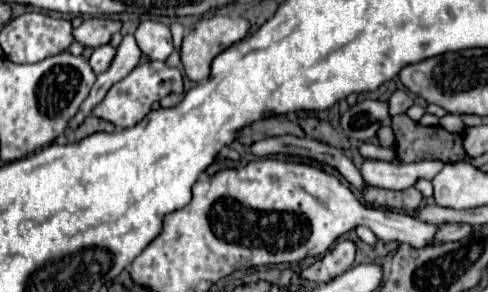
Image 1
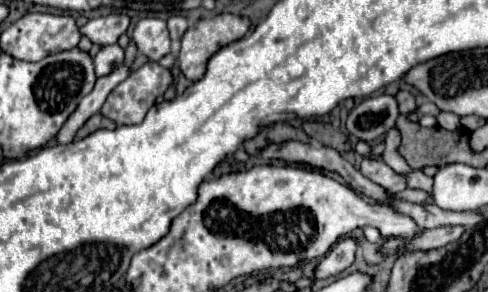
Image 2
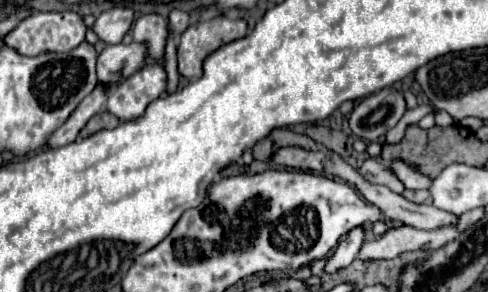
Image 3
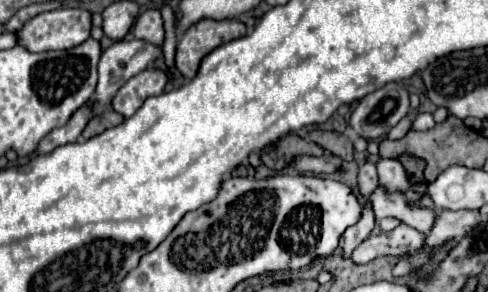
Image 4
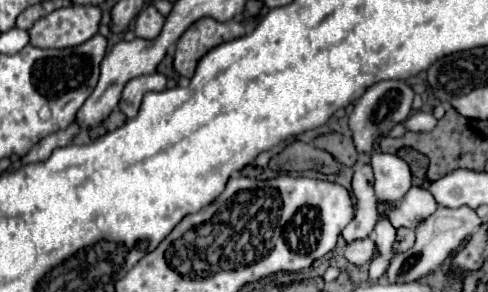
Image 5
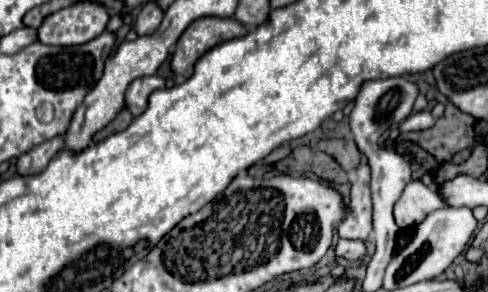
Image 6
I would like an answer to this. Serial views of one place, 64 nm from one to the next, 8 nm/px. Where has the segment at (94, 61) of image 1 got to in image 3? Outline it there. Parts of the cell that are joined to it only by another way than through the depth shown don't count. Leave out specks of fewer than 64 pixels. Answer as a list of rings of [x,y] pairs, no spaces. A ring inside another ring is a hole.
[[[114,44],[106,46],[98,56],[98,82],[100,84],[118,84],[118,76],[132,76],[146,58],[144,44]]]

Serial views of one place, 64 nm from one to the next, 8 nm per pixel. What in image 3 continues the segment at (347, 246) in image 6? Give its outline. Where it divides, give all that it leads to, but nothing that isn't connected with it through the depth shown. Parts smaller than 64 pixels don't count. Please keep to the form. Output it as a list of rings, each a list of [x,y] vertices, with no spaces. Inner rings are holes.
[[[402,226],[388,230],[378,240],[366,242],[358,254],[360,260],[372,258],[396,258],[408,250],[438,250],[458,236],[456,226],[444,226],[438,230],[418,230],[412,226]]]

